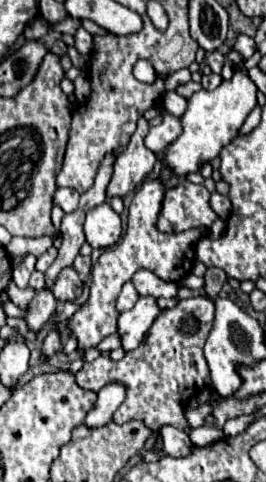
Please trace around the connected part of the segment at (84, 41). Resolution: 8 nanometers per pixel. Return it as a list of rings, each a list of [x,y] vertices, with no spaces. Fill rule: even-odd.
[[[78,28],[78,32],[76,32],[74,38],[76,38],[76,48],[78,48],[80,54],[88,54],[88,52],[92,52],[94,36],[92,36],[90,32],[86,32],[84,28]]]

